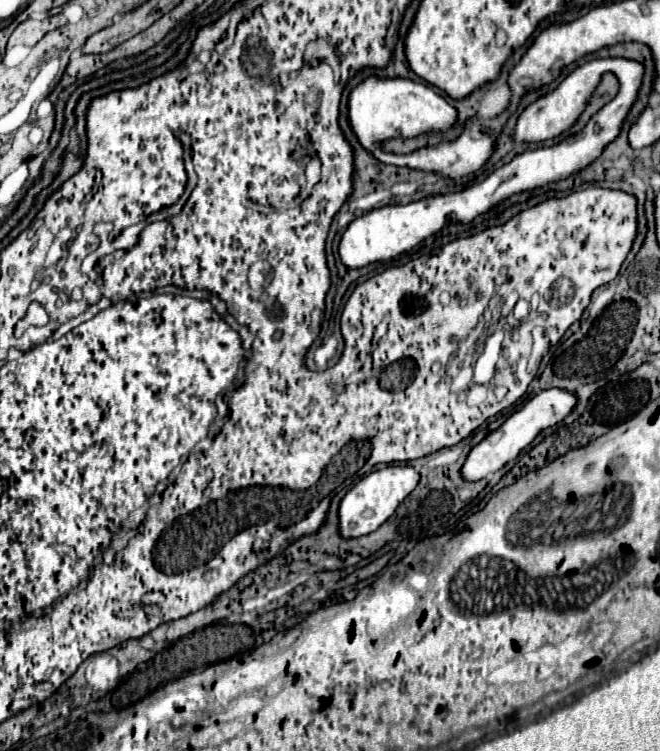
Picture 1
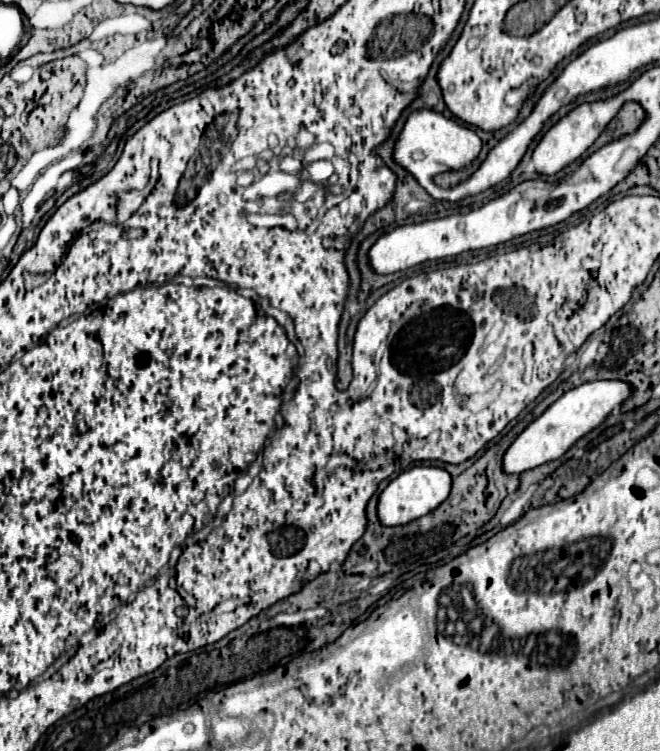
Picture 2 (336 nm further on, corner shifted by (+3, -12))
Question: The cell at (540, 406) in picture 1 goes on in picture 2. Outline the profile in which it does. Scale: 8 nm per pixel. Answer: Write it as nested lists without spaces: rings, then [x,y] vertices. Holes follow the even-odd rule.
[[[620,380],[586,382],[586,384],[580,384],[572,390],[568,390],[552,406],[548,406],[544,414],[540,414],[532,424],[528,424],[516,436],[516,440],[506,450],[506,456],[502,460],[502,470],[506,474],[522,474],[530,468],[536,468],[540,464],[560,458],[578,438],[582,438],[592,428],[602,424],[606,420],[606,416],[630,396],[630,392],[632,392],[630,386]]]

